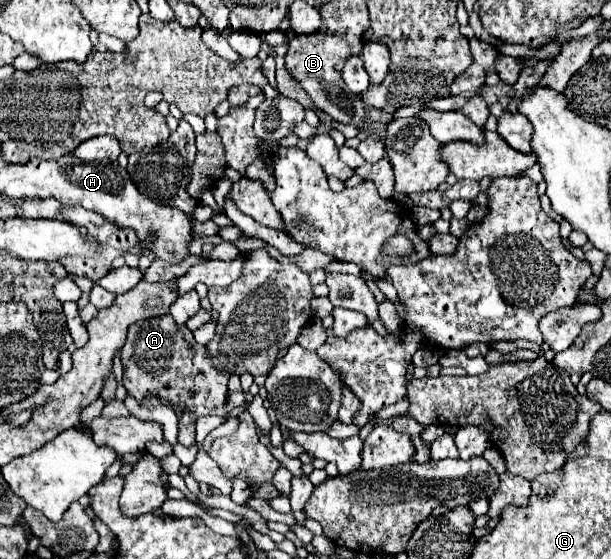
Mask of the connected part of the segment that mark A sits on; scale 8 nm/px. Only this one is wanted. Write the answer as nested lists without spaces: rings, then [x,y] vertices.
[[[171,314],[141,320],[129,326],[127,342],[121,348],[123,362],[123,384],[131,396],[141,400],[147,390],[159,394],[161,398],[183,404],[189,412],[177,412],[179,416],[179,444],[195,444],[195,420],[205,414],[225,416],[227,398],[227,372],[213,366],[211,354],[205,346],[197,344],[193,332],[187,326],[175,324]]]

